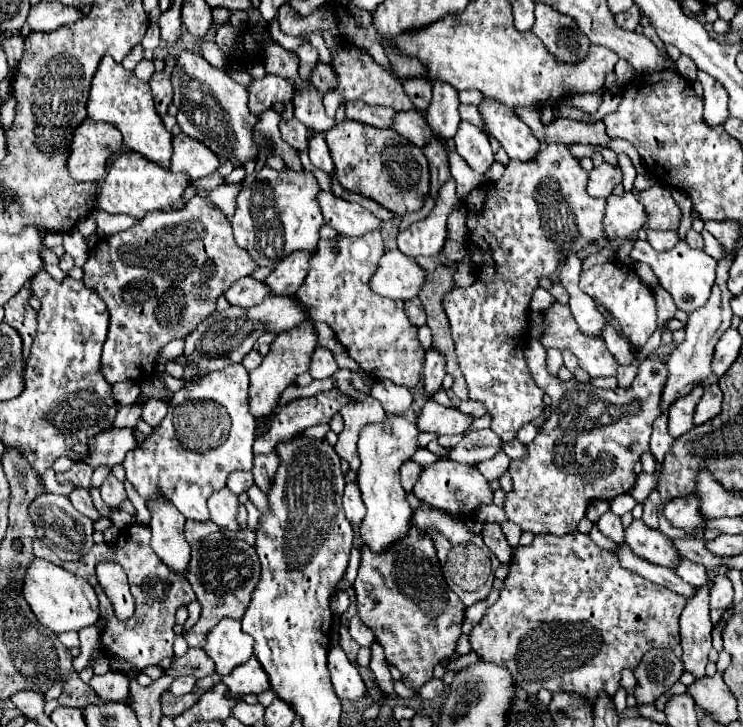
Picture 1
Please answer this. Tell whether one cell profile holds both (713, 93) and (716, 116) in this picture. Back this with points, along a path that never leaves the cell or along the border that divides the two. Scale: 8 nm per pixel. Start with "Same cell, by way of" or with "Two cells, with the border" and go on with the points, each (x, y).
Same cell, by way of (712, 105)

